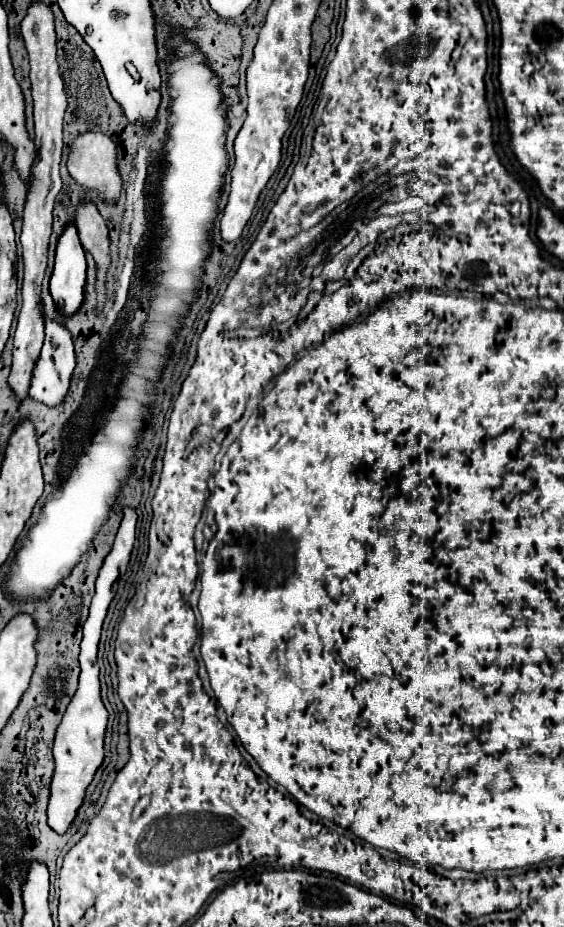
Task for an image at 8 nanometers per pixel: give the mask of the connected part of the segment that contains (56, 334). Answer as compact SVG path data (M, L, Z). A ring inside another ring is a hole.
M47 319L47 331L45 333L47 335L45 335L43 351L41 351L39 363L35 365L35 379L31 379L29 397L35 399L37 403L47 405L47 407L57 407L65 401L65 397L69 393L73 371L77 367L77 359L75 359L75 351L73 351L73 339L71 339L71 333L67 329L63 329L55 321Z

